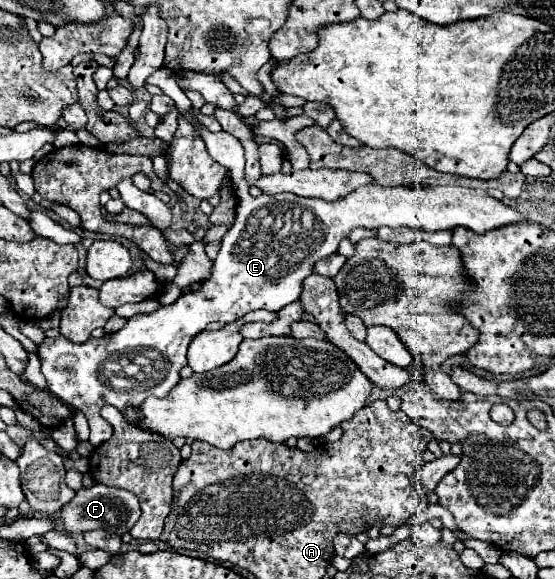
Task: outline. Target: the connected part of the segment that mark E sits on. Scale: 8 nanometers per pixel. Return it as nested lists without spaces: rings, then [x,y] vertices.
[[[166,66],[158,68],[158,72],[152,72],[146,82],[160,86],[162,92],[176,102],[178,112],[184,118],[188,118],[194,126],[198,126],[198,132],[204,138],[210,156],[230,170],[232,180],[234,180],[232,184],[240,196],[240,204],[238,204],[234,228],[230,228],[226,232],[226,236],[222,238],[222,248],[214,260],[214,272],[210,274],[210,280],[204,280],[198,290],[182,294],[174,304],[160,306],[156,312],[132,316],[126,322],[126,326],[114,334],[104,334],[102,338],[90,338],[84,344],[74,344],[68,338],[58,336],[54,340],[46,338],[38,346],[38,356],[42,360],[42,374],[48,382],[48,390],[54,396],[58,396],[64,404],[68,404],[70,408],[76,408],[76,410],[86,414],[86,418],[90,422],[90,442],[94,446],[98,446],[110,438],[110,424],[104,422],[100,416],[102,406],[110,404],[126,414],[126,406],[132,406],[138,410],[148,396],[162,398],[162,396],[170,394],[170,390],[180,382],[180,370],[188,364],[186,350],[196,334],[200,334],[210,322],[228,324],[228,322],[234,322],[234,320],[242,318],[244,314],[258,310],[258,308],[278,312],[286,304],[298,300],[302,296],[302,280],[306,280],[306,276],[314,274],[314,262],[322,260],[326,256],[332,256],[338,250],[340,240],[348,238],[354,228],[378,230],[382,226],[388,226],[388,228],[406,226],[406,228],[420,232],[420,230],[454,230],[456,226],[466,226],[466,228],[482,234],[482,232],[490,232],[494,228],[506,226],[506,224],[518,224],[518,220],[528,220],[522,212],[518,212],[518,210],[502,204],[500,200],[488,196],[488,192],[462,188],[462,186],[358,188],[352,194],[348,194],[346,198],[336,200],[336,202],[326,202],[326,200],[318,200],[318,198],[302,198],[302,196],[294,196],[290,192],[282,192],[278,196],[262,194],[262,196],[254,198],[254,196],[250,196],[250,192],[244,190],[244,148],[238,142],[238,138],[234,138],[228,132],[214,134],[204,124],[198,122],[198,118],[194,116],[192,102],[178,88],[176,72],[170,72],[170,68],[166,68]]]

